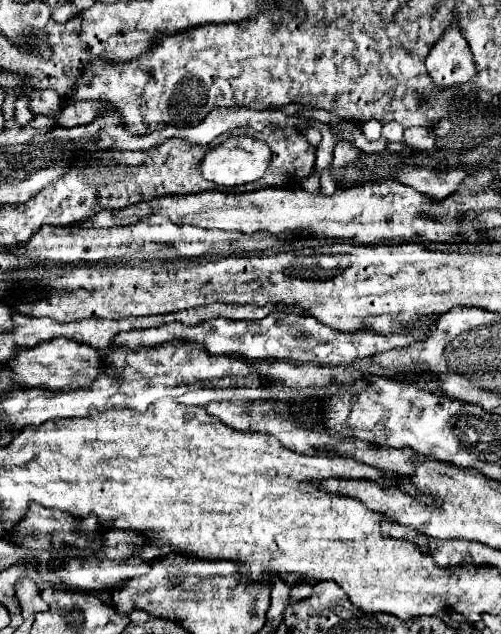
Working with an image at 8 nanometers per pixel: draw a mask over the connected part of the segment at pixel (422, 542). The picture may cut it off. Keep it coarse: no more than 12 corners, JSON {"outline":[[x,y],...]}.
{"outline":[[386,519],[382,525],[384,535],[396,539],[408,537],[410,541],[416,541],[420,549],[424,551],[428,547],[428,537],[392,523]]}

